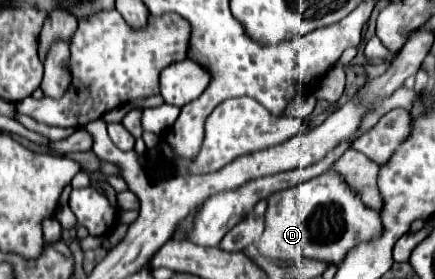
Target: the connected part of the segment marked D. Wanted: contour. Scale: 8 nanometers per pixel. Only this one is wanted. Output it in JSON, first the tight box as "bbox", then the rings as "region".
{"bbox":[260,171,380,263],"region":[[[326,171],[298,187],[272,193],[266,207],[266,227],[260,237],[260,255],[268,259],[318,259],[326,263],[340,263],[346,253],[360,241],[380,235],[380,215],[364,207],[356,189],[348,189],[342,175]]]}

